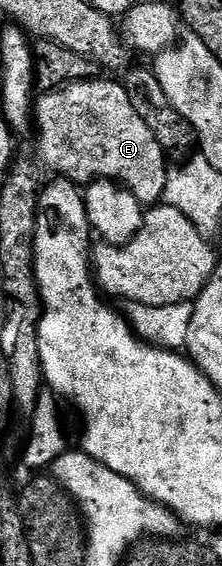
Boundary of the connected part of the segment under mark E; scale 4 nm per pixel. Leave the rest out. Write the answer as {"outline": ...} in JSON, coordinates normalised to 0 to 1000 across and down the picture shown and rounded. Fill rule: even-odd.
{"outline":[[[378,136],[180,166],[149,182],[149,224],[162,233],[176,230],[176,281],[221,300],[252,302],[252,311],[311,316],[342,327],[405,327],[455,316],[495,316],[505,323],[568,330],[626,359],[698,362],[730,353],[761,283],[707,242],[689,242],[689,228],[671,228],[644,203],[599,193],[550,145]]]}

